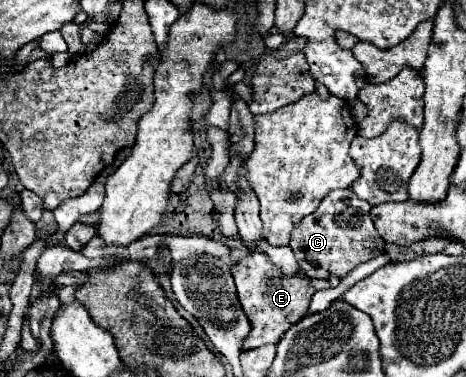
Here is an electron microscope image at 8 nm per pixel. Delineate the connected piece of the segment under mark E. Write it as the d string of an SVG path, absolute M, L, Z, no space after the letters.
M253 252L251 256L235 264L233 278L239 302L253 324L253 330L243 344L243 350L259 348L265 344L277 344L283 338L283 334L307 314L311 296L315 294L315 288L309 286L309 278L305 274L283 276L283 272L279 272L279 268L275 268L271 260L267 260L267 256L259 252Z

